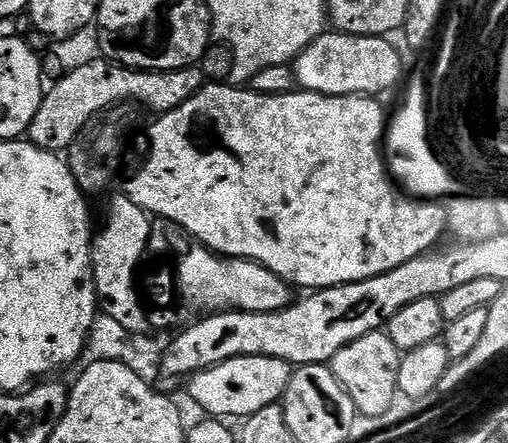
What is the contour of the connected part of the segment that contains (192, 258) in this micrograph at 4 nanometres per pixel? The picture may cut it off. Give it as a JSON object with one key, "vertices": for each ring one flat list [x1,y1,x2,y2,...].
{"vertices":[[199,243,193,244,188,251,182,257,187,293,202,299,213,311,277,313,280,309,288,308,293,300,293,290,288,282,274,275,274,271,270,271,265,265,257,265,254,261,245,261,239,257,225,257,214,252,203,253]]}

